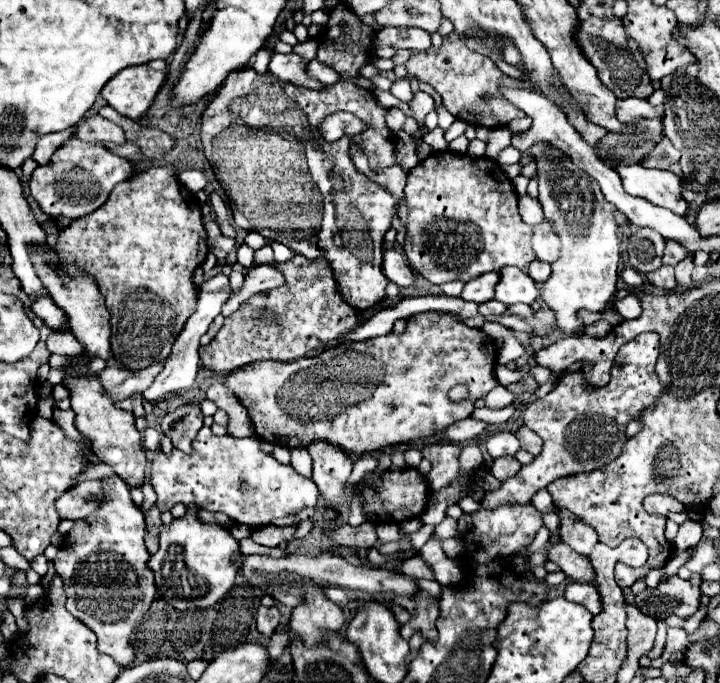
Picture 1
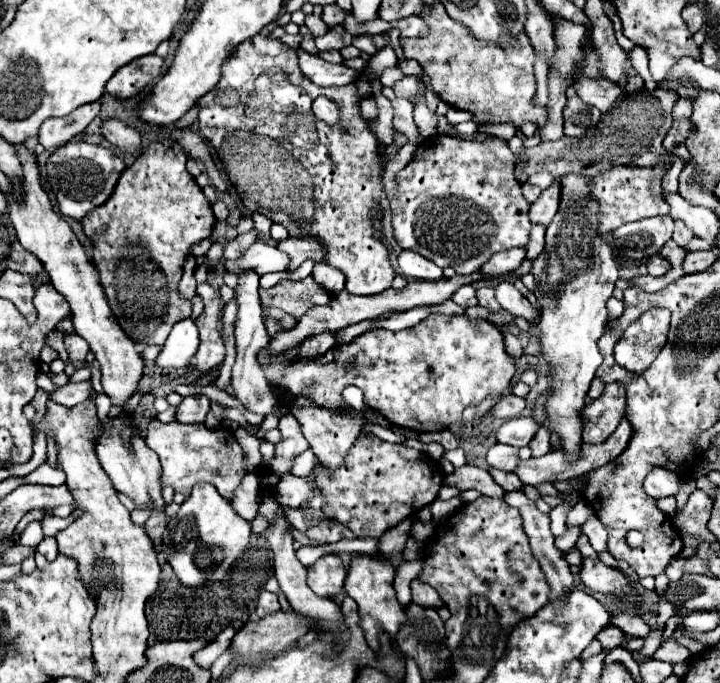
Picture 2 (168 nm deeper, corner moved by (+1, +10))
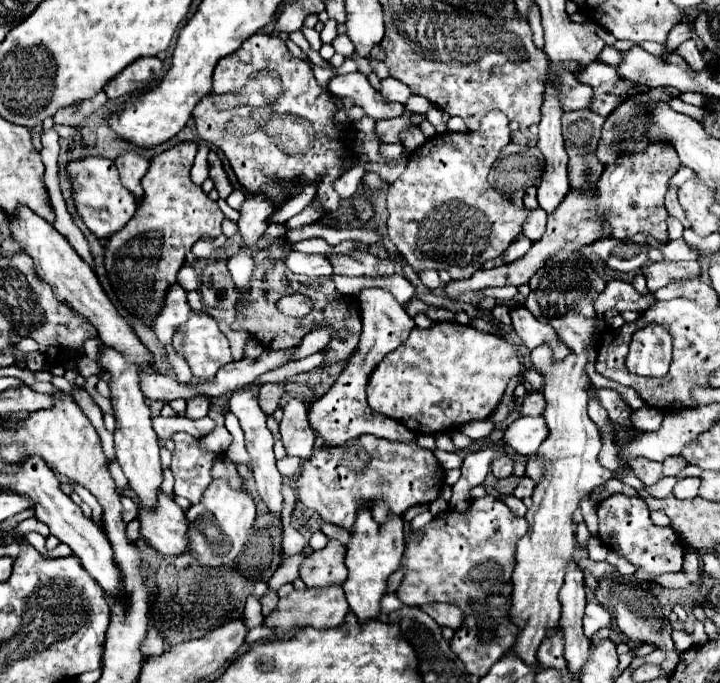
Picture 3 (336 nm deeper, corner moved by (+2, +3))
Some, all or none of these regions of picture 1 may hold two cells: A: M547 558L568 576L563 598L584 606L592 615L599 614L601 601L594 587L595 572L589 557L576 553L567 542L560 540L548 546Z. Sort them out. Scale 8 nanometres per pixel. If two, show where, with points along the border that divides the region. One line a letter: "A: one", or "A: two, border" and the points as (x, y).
A: two, border (568, 582), (577, 580), (579, 582), (587, 582), (593, 586)

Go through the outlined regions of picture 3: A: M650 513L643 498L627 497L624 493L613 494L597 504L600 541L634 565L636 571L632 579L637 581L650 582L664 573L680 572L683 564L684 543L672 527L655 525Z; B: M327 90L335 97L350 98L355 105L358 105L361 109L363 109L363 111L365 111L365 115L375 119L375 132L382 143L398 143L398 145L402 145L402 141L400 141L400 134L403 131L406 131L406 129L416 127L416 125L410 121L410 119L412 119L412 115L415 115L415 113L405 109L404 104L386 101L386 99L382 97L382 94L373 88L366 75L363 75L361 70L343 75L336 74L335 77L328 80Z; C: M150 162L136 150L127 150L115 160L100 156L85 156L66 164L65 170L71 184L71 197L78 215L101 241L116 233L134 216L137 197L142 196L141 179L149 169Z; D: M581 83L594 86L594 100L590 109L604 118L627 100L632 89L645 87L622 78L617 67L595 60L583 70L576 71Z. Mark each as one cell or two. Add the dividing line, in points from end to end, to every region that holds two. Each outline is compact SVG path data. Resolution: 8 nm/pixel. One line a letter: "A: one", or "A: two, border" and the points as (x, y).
A: one
B: two, border (405, 109), (394, 118), (381, 119), (376, 122)
C: two, border (114, 160), (113, 163), (118, 172), (120, 182), (137, 196)
D: one

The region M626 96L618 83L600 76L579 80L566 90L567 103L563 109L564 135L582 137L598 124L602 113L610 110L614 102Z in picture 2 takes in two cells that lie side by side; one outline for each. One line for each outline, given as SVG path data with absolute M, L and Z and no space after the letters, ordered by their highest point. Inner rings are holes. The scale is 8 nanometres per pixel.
M602 76L596 79L579 80L574 87L583 102L595 106L602 113L610 110L614 102L626 96L626 91L623 91L618 83L609 82Z
M574 84L566 90L567 103L563 109L564 135L582 137L598 124L602 112L595 106L587 105L575 90Z

